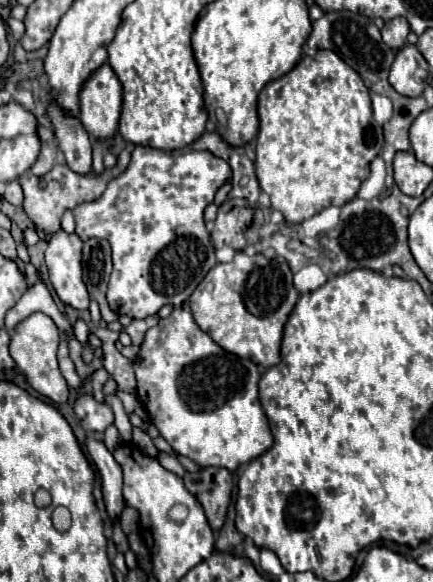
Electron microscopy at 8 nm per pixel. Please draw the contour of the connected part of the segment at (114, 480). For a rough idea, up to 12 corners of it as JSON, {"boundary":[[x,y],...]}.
{"boundary":[[87,437],[87,449],[103,481],[109,519],[121,515],[123,477],[107,447]]}

